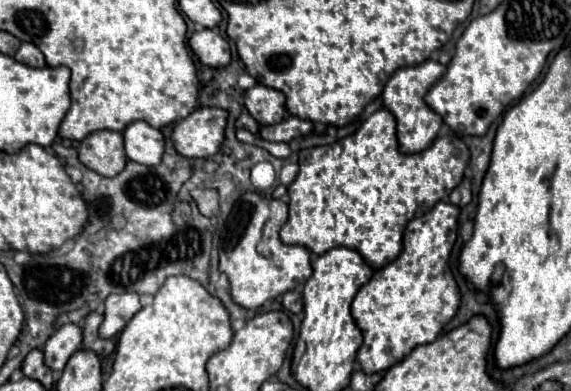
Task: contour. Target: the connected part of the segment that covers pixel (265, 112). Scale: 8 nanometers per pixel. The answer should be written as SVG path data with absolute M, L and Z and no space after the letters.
M258 83L246 91L244 107L260 125L274 125L286 115L284 101L286 97L280 91Z

